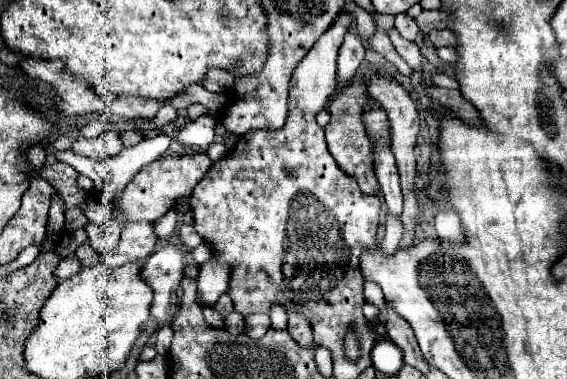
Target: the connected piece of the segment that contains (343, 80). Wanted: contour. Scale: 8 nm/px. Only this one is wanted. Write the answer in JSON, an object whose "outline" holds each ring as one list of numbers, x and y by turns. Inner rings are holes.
{"outline":[[349,31,345,35,345,41,339,49,339,59,337,59,337,83,339,83,339,87,343,87,351,81,351,77,355,75,363,57,365,57,363,43,359,41,359,37,355,33]]}

